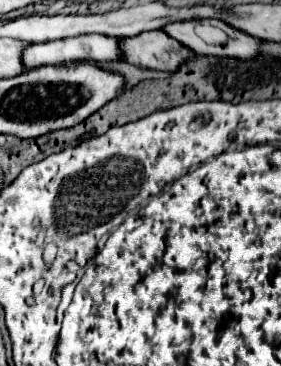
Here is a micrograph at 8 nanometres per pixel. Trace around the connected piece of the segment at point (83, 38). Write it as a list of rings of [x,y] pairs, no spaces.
[[[96,33],[60,39],[52,43],[36,43],[28,45],[22,51],[22,63],[26,69],[70,61],[116,61],[116,59],[120,59],[118,37],[106,37]]]

